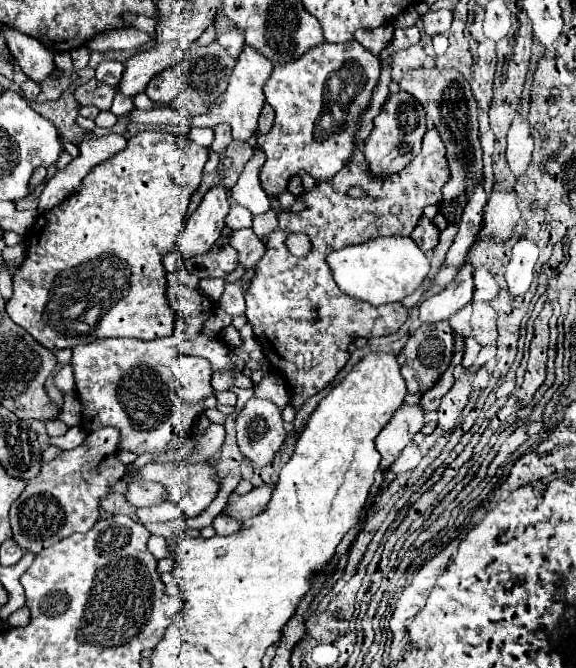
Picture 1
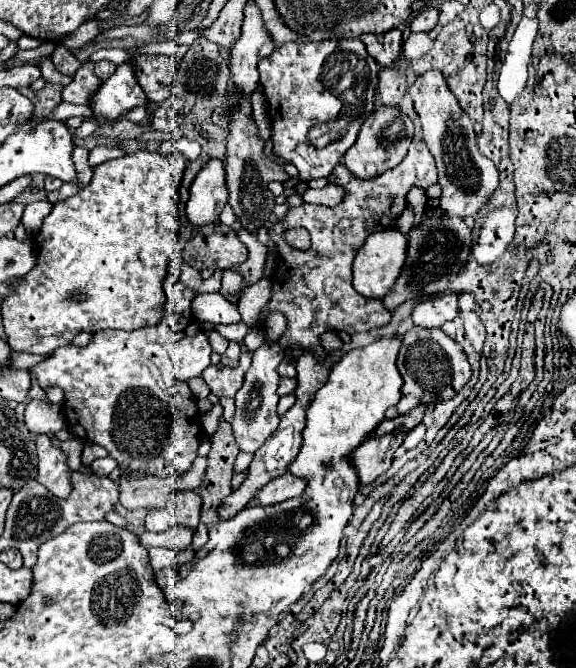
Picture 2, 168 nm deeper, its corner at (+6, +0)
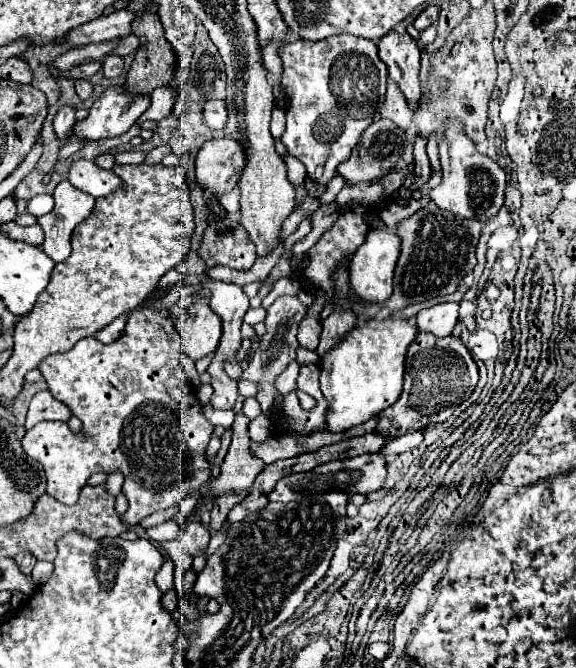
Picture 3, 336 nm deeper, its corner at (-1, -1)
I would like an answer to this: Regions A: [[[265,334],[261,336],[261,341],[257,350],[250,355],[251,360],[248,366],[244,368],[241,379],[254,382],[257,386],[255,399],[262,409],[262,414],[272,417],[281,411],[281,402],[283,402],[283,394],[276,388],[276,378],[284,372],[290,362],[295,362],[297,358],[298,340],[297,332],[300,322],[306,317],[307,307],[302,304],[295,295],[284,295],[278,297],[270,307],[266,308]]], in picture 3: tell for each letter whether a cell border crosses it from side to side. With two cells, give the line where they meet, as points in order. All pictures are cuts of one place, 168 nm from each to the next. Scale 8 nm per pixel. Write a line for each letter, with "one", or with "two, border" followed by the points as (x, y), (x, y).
A: one

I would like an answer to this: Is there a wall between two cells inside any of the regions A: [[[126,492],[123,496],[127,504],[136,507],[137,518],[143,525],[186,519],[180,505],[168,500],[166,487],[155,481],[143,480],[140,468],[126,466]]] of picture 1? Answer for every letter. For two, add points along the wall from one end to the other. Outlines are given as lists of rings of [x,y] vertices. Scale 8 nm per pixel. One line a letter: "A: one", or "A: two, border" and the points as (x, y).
A: two, border (167, 500), (151, 506), (136, 510)

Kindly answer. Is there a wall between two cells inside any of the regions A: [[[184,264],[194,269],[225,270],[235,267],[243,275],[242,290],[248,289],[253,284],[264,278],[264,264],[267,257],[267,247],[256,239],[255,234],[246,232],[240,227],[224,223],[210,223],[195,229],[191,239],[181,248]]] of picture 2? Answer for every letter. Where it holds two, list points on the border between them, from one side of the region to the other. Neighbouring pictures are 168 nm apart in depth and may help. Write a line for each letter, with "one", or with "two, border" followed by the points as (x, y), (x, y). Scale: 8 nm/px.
A: two, border (237, 227), (236, 234), (246, 246), (247, 257), (235, 267)

